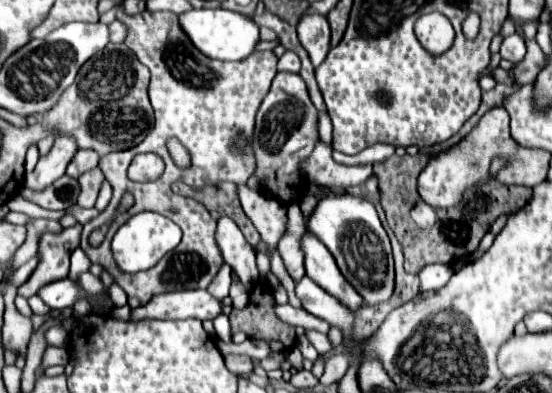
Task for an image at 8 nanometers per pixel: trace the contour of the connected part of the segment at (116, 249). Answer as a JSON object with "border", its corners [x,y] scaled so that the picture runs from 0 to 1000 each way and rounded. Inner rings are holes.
{"border":[[[254,539],[239,550],[225,575],[214,580],[214,590],[203,606],[203,656],[217,692],[225,697],[246,697],[254,687],[275,682],[290,656],[304,641],[304,631],[319,631],[326,621],[330,585],[301,550],[283,539]]]}

